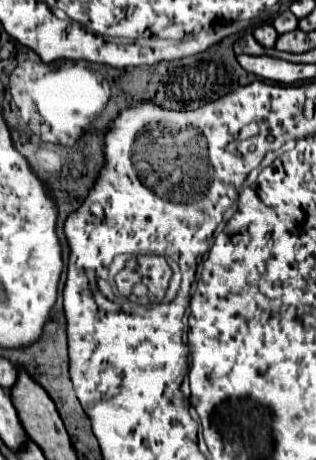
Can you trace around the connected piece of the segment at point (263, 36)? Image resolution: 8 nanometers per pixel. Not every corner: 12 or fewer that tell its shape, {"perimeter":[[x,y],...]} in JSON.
{"perimeter":[[271,24],[253,30],[253,36],[261,46],[273,48],[277,32]]}

